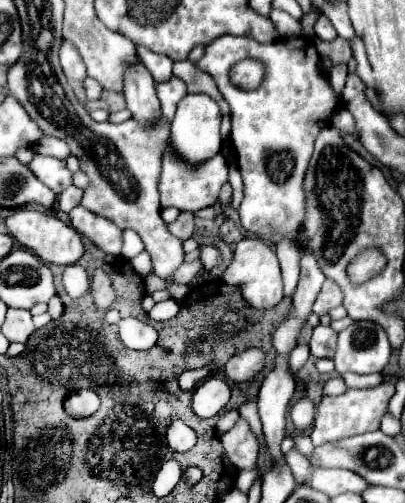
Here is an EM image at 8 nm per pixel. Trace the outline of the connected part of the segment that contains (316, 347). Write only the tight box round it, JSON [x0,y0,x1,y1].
[310,325,338,357]

